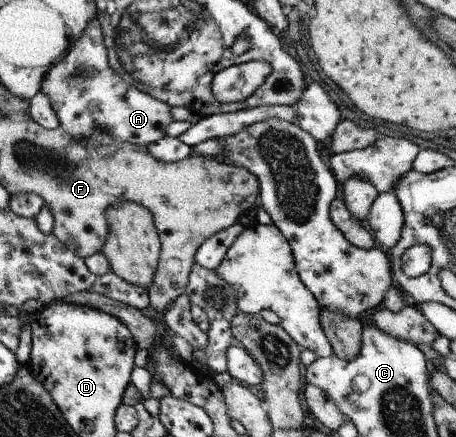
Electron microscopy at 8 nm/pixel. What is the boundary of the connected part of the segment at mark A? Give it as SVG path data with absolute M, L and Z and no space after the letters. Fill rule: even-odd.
M95 18L88 23L84 33L67 49L61 58L56 62L43 77L40 90L47 96L50 107L53 109L58 120L58 126L69 136L76 139L86 135L86 131L91 134L94 130L99 130L113 139L124 143L146 147L148 144L157 142L166 134L166 126L172 121L170 117L170 105L161 102L159 99L138 91L135 87L129 86L120 79L119 75L111 70L106 57L106 50L102 41L100 22ZM95 100L97 107L93 112L87 112L87 104Z

